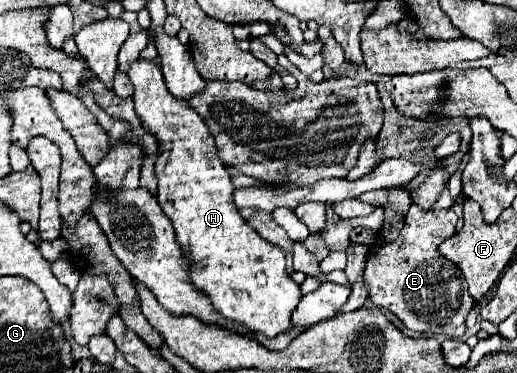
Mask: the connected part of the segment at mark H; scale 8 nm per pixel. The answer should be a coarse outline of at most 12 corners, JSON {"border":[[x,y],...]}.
{"border":[[160,64],[128,78],[190,280],[274,338],[302,298]]}

